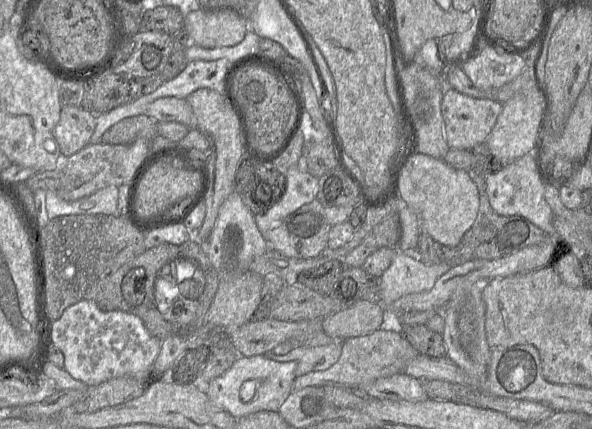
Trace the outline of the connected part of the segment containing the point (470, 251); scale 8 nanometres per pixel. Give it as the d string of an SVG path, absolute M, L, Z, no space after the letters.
M468 170L468 172L478 188L480 199L479 210L474 224L464 235L459 247L445 246L433 240L439 246L445 262L450 263L451 267L474 259L499 259L542 242L556 242L554 251L563 246L570 246L566 241L558 239L556 236L550 236L524 217L518 215L503 216L495 212L487 195L485 172L483 170Z

